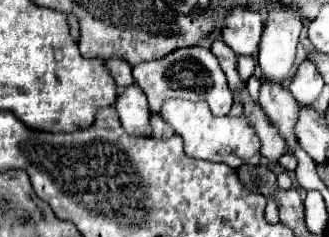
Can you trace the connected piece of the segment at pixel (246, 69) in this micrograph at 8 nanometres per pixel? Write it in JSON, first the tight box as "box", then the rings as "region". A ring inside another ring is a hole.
{"box":[239,57,255,81],"region":[[[239,57],[239,75],[241,75],[245,81],[253,75],[253,67],[255,67],[253,57]]]}

